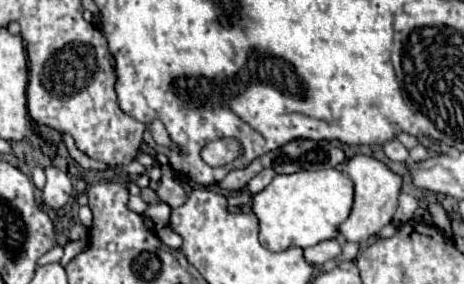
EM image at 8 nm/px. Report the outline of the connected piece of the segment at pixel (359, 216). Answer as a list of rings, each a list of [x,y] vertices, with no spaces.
[[[355,154],[353,158],[347,160],[345,164],[345,174],[353,180],[355,184],[355,204],[349,214],[349,218],[339,226],[341,238],[349,242],[367,242],[371,240],[383,226],[387,226],[397,210],[397,198],[401,194],[401,184],[403,178],[389,170],[387,164],[379,162],[377,158],[365,156],[365,154]]]

